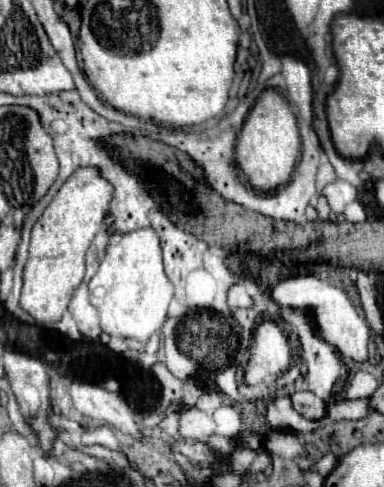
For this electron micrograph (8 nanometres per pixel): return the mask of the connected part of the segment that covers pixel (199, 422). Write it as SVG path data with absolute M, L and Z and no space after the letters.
M192 408L180 420L180 434L186 440L208 440L214 434L214 420L198 408Z

